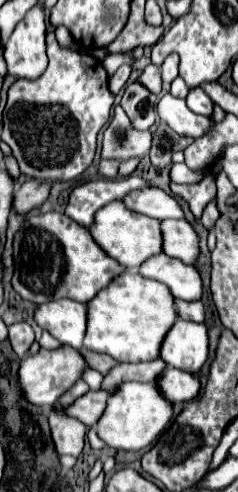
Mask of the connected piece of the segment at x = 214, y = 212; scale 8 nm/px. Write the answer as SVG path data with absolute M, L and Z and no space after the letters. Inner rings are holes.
M212 201L212 203L208 203L208 205L206 205L206 209L204 209L204 215L202 215L200 223L204 225L204 229L208 229L208 231L210 231L218 217L220 217L220 213L218 213L218 209L216 209L216 203Z

